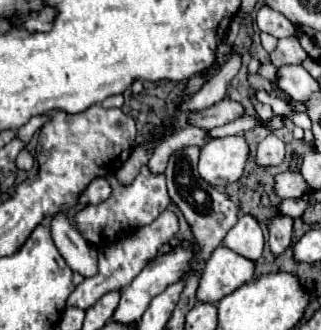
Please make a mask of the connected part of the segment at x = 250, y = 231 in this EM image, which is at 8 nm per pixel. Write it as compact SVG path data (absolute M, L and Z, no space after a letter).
M248 213L240 215L238 223L226 233L222 245L256 261L262 255L262 247L264 247L264 235L262 235L260 221Z

